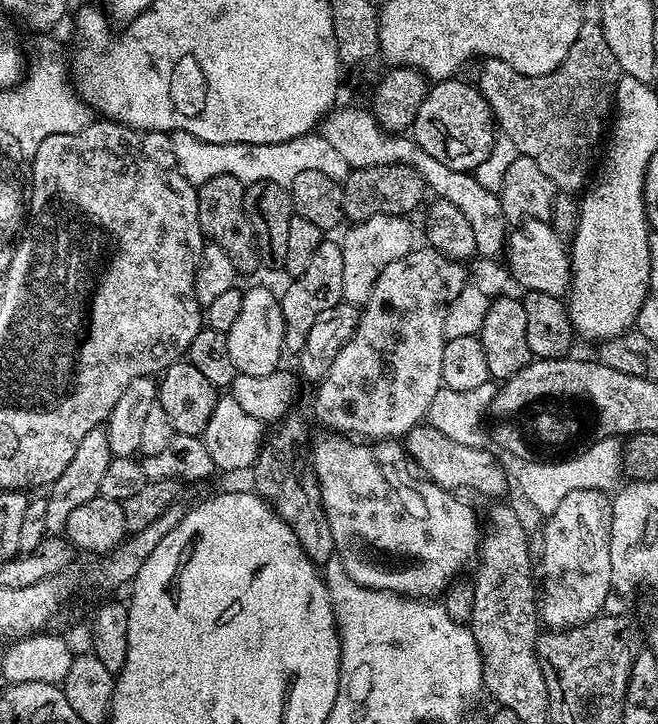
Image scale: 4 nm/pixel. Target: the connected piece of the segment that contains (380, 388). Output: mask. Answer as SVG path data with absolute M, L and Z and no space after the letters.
M416 246L382 270L370 298L362 305L356 333L338 350L338 358L334 358L330 370L319 381L316 416L324 430L361 442L396 440L407 437L409 430L427 417L430 402L444 382L442 350L448 307L470 280L464 268L467 267L461 261L451 260L433 248Z

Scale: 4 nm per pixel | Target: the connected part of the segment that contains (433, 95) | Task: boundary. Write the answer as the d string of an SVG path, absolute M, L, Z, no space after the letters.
M460 79L438 80L429 87L422 106L418 106L410 135L430 158L438 158L438 162L450 166L450 170L472 172L490 155L498 135L498 124L479 87Z

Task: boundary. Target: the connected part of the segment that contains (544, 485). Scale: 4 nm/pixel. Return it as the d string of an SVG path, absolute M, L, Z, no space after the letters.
M609 438L591 444L581 456L574 456L570 460L525 463L520 472L520 492L541 514L547 514L554 511L558 502L572 490L615 489L616 479L622 476L621 451L621 441Z

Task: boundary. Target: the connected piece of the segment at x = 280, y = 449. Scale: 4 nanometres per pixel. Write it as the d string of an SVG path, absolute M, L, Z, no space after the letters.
M288 414L267 433L255 464L250 469L251 487L256 495L276 511L294 530L302 550L320 566L335 553L334 534L330 534L330 522L326 522L326 510L322 506L322 494L316 471L312 465L308 424L300 416Z

